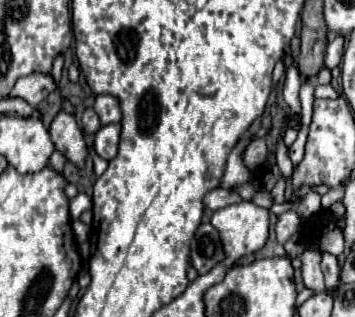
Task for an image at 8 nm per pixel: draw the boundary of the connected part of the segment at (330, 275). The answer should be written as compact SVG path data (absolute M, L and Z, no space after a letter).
M321 252L321 270L325 276L325 286L327 290L333 290L339 284L339 266L337 258L329 252Z

